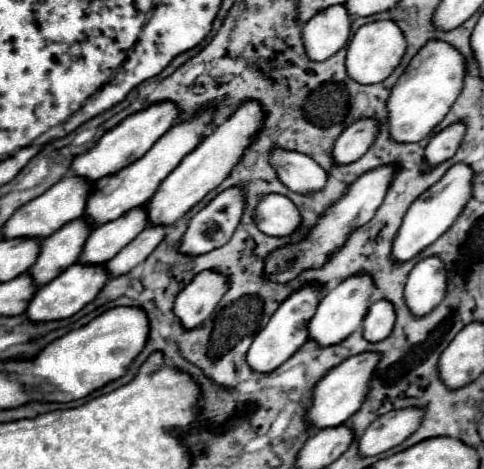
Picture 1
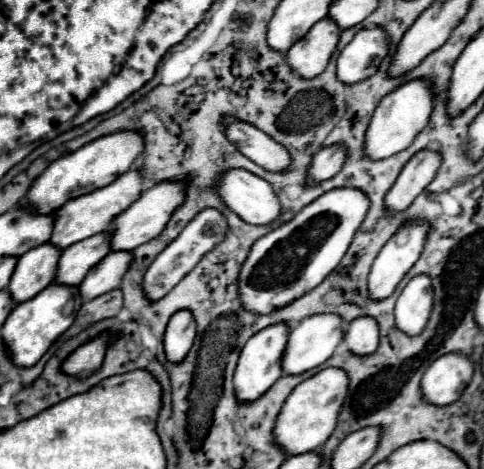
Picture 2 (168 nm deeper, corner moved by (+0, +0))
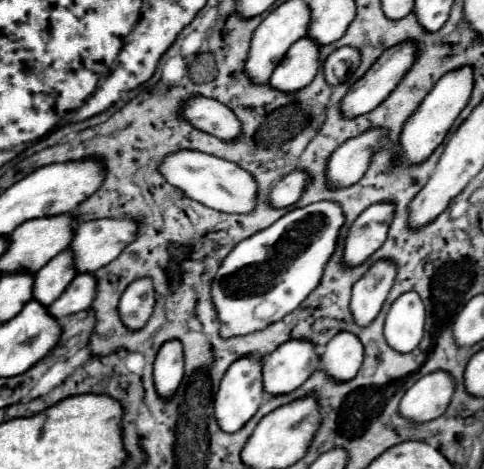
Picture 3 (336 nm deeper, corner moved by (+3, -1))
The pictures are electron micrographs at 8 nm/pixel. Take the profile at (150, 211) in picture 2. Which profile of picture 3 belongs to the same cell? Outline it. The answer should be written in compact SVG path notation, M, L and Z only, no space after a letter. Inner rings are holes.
M107 217L79 223L75 227L75 239L71 241L71 251L75 255L75 269L79 273L95 273L97 269L117 259L121 251L137 239L137 233L139 233L139 221L133 217L119 217L119 219Z

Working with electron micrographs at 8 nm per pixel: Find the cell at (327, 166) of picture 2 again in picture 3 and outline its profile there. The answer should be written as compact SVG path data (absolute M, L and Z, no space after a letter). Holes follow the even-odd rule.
M303 169L291 171L281 181L277 181L277 185L271 189L271 195L269 195L271 205L287 207L287 205L297 203L309 181L311 181L311 175L307 171L303 171Z

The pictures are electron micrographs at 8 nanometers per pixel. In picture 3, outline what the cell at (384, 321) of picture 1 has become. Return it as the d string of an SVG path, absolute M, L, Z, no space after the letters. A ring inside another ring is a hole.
M341 331L335 335L321 351L321 359L325 365L325 371L337 379L337 381L347 381L353 379L363 363L363 343L359 341L357 335L349 331Z

